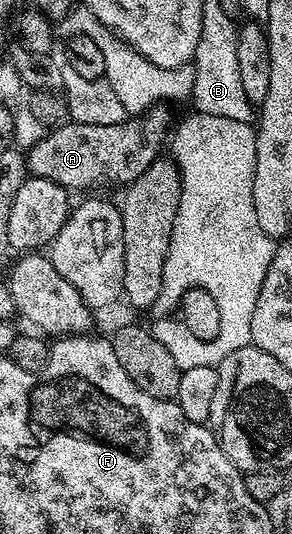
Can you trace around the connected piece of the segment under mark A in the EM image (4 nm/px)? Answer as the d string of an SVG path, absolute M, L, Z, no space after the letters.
M153 106L143 113L142 118L127 118L118 125L84 125L65 122L51 130L45 131L44 137L26 152L26 168L31 175L41 176L50 182L58 182L62 187L92 188L95 184L104 184L109 180L112 184L127 186L138 178L155 160L158 159L160 147L165 147L174 128L174 119L168 106Z

